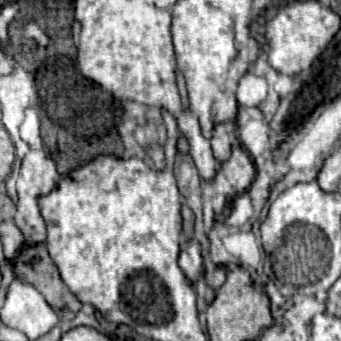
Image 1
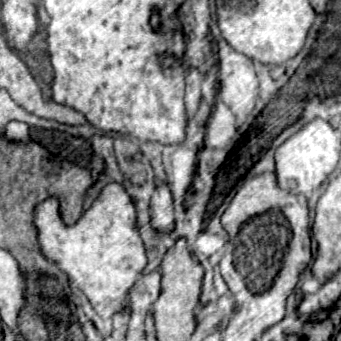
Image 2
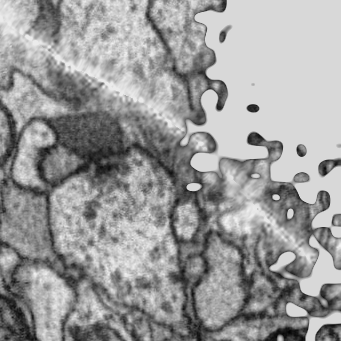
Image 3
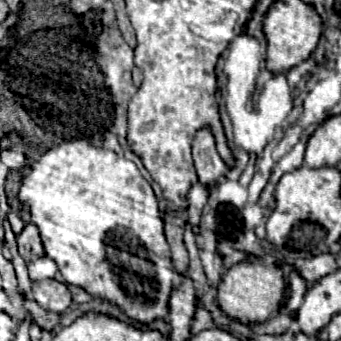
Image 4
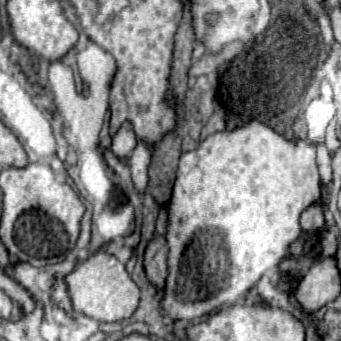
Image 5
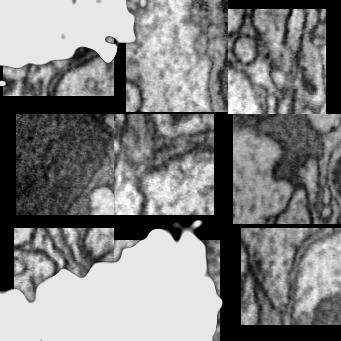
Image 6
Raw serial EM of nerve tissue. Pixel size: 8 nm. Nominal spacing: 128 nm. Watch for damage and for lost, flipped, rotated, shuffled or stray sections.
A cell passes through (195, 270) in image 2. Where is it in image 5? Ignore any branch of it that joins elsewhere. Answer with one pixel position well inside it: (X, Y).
(100, 288)

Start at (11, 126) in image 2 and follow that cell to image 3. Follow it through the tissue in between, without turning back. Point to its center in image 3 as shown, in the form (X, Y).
(38, 135)

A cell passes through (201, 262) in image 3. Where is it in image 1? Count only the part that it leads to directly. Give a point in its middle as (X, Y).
(215, 276)

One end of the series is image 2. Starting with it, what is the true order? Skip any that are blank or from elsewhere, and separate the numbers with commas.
2, 3, 1, 5, 4, 6

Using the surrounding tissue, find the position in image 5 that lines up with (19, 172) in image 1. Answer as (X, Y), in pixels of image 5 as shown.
(329, 146)

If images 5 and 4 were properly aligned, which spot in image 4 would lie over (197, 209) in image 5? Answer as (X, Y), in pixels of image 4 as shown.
(139, 223)

